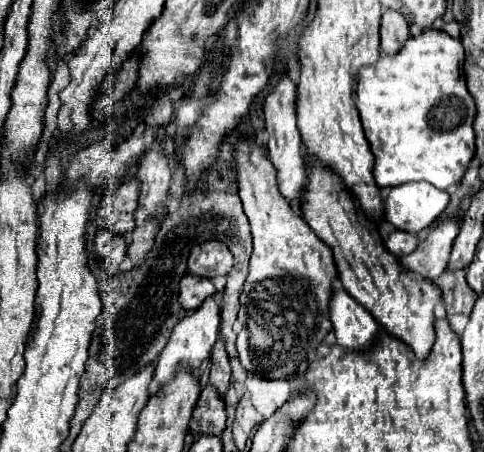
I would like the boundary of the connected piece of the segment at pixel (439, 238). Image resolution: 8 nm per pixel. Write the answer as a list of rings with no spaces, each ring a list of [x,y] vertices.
[[[456,210],[450,218],[440,222],[428,236],[418,244],[418,248],[410,254],[400,258],[402,266],[406,266],[412,272],[422,274],[428,280],[438,278],[446,266],[448,266],[448,256],[452,250],[452,242],[458,236],[460,230],[460,218],[462,212]]]

